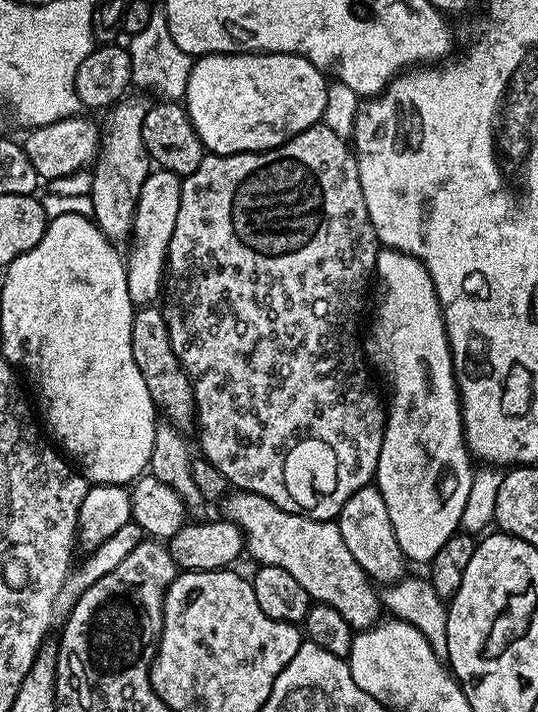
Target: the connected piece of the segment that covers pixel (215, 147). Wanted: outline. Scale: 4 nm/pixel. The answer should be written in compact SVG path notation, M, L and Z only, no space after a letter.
M227 52L201 56L190 70L182 99L205 149L213 156L265 152L323 121L329 81L306 58L285 52Z

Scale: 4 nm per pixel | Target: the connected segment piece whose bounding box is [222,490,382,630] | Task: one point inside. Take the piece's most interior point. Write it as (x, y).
(313, 550)

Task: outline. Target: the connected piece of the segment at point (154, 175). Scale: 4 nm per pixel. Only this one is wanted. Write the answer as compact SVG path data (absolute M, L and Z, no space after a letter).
M153 170L148 173L146 182L140 191L132 223L132 253L127 253L126 256L128 289L133 305L152 306L161 299L162 289L166 284L168 247L170 238L174 234L174 222L178 222L180 181L181 177L172 172Z

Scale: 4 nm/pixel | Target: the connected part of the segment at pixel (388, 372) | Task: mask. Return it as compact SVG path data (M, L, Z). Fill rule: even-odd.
M381 247L376 254L374 292L380 295L380 301L372 316L372 325L369 328L367 325L362 347L371 367L384 375L392 391L386 396L382 454L378 454L374 486L386 502L390 526L394 526L394 538L398 538L398 546L402 546L405 561L427 565L460 528L462 509L466 506L474 475L474 457L464 437L464 409L460 387L456 384L456 367L444 325L444 311L426 266L397 248Z

